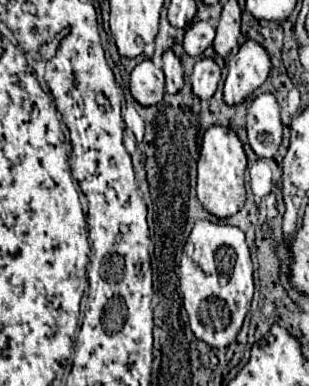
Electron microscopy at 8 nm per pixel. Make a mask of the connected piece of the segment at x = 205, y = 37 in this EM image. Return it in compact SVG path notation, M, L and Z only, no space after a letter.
M197 21L187 29L183 37L183 49L191 57L201 57L203 51L213 43L213 37L215 29L207 21Z

